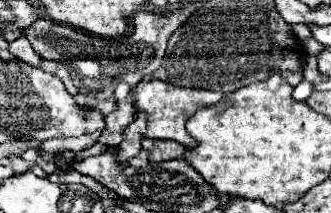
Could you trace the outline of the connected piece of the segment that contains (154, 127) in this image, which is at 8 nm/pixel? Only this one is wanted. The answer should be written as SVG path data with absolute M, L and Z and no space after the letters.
M140 81L138 87L134 89L136 97L136 111L144 111L148 115L148 131L146 137L150 139L172 139L178 141L186 147L196 147L196 139L192 139L186 133L186 121L200 109L218 103L224 99L224 95L214 93L214 91L204 91L204 89L184 89L170 85L166 81Z

